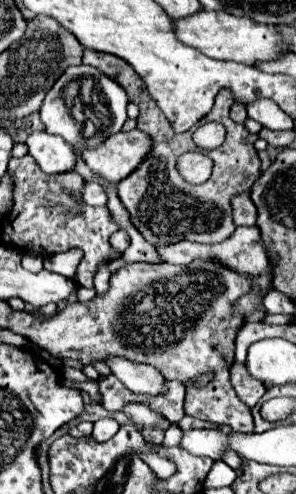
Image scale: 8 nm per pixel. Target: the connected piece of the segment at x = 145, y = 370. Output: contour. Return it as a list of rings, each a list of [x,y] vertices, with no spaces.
[[[109,358],[109,362],[105,364],[125,384],[127,390],[135,394],[149,394],[149,396],[165,394],[165,378],[163,374],[159,374],[157,368],[147,364],[135,364],[129,362],[127,358]]]

